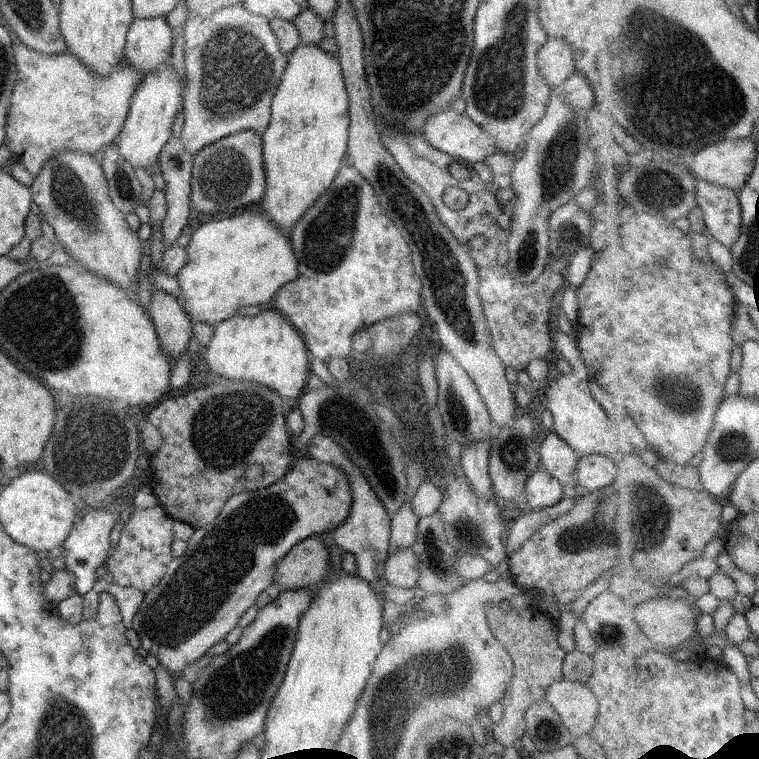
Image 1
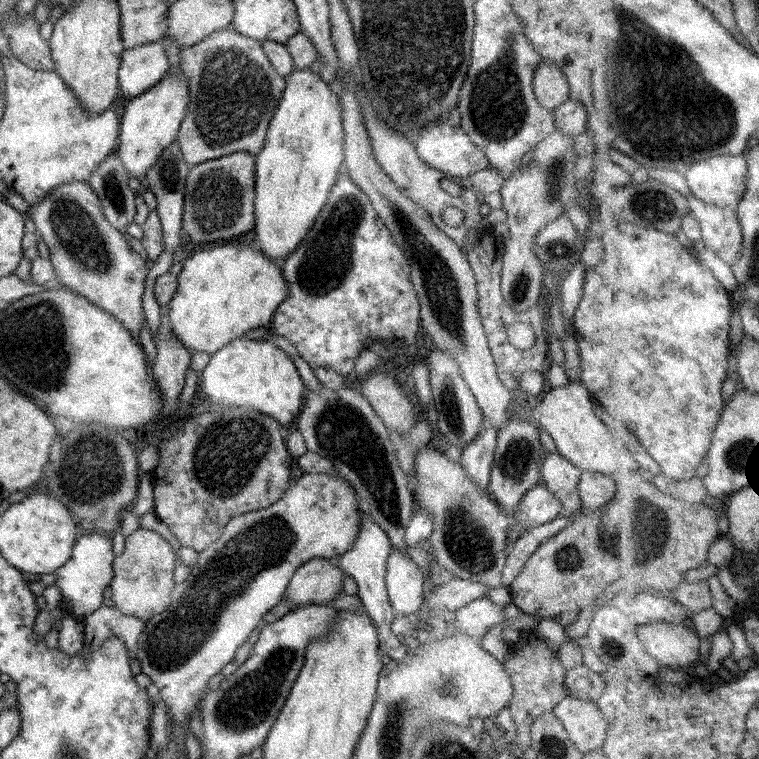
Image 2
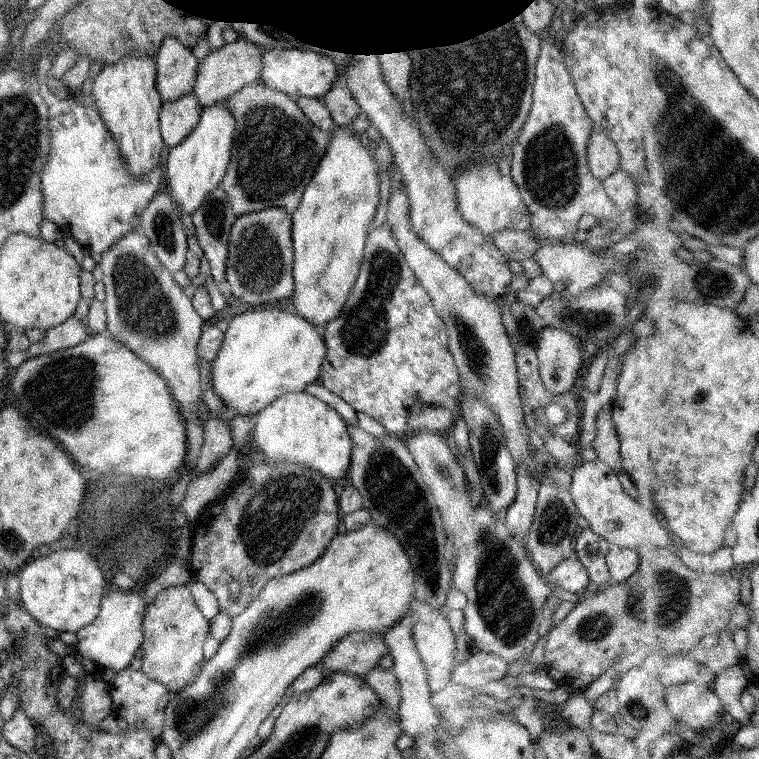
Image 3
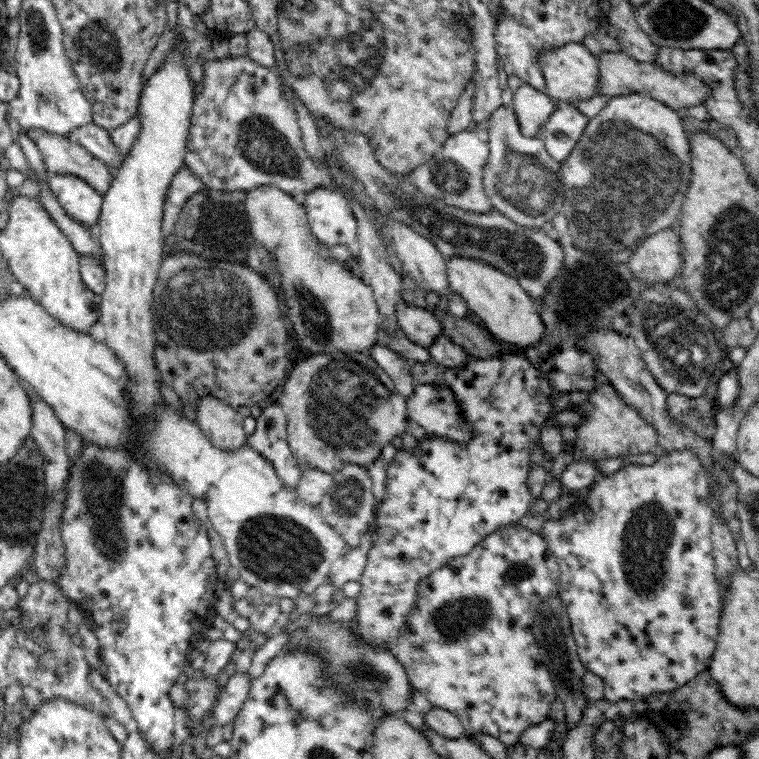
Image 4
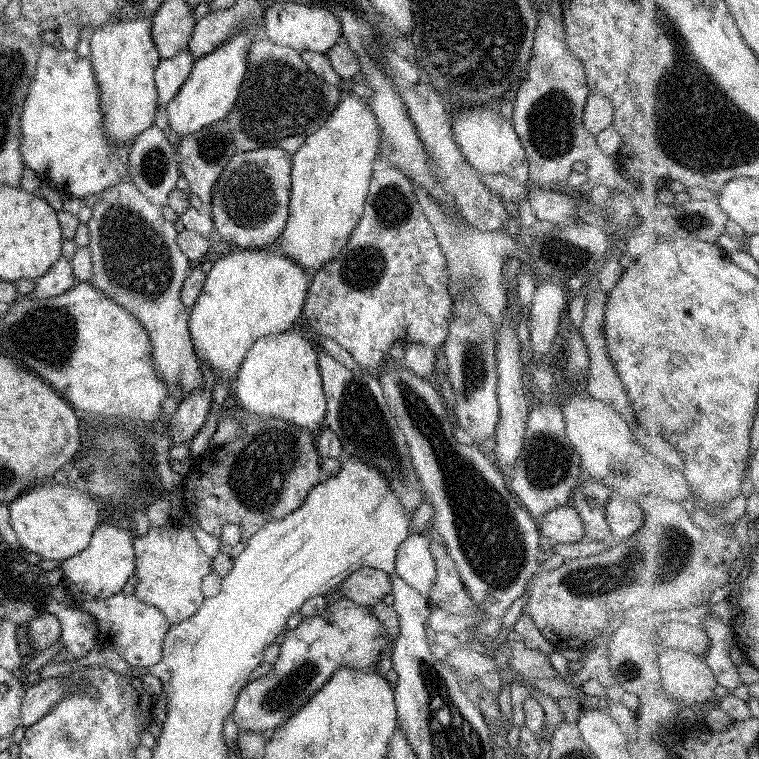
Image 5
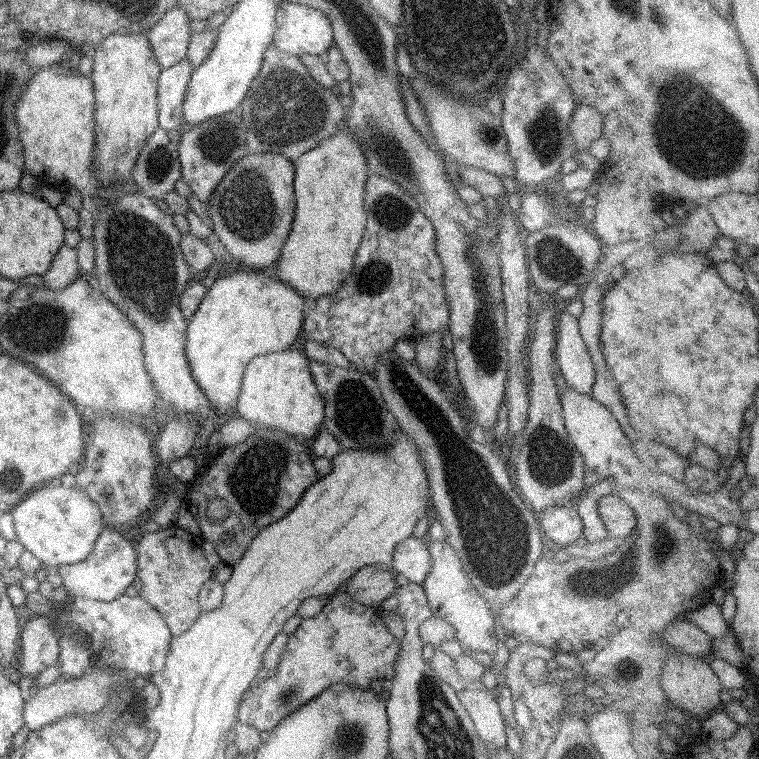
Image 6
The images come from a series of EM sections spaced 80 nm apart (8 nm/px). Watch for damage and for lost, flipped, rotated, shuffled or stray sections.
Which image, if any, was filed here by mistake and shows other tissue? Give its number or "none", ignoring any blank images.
4

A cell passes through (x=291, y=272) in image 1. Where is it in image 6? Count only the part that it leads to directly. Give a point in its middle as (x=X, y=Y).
(x=247, y=315)

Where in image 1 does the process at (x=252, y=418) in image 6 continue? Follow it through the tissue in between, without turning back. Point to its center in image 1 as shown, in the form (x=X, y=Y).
(x=265, y=348)

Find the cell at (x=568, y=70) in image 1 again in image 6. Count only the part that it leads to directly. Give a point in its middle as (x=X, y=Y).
(x=586, y=126)

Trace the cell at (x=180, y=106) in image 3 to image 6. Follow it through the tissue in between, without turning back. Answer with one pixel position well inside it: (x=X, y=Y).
(x=173, y=82)

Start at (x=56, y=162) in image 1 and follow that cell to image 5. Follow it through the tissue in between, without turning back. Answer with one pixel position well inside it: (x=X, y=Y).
(x=134, y=256)

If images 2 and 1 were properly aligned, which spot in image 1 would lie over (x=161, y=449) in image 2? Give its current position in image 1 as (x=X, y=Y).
(x=161, y=428)

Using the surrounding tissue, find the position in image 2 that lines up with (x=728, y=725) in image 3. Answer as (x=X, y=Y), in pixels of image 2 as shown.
(x=706, y=666)

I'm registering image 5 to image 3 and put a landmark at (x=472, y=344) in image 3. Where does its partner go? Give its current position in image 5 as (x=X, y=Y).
(x=469, y=288)

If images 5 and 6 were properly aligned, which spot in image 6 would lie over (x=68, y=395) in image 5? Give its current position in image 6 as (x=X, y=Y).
(x=71, y=392)

